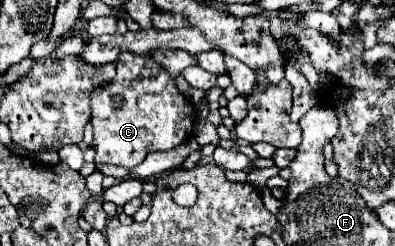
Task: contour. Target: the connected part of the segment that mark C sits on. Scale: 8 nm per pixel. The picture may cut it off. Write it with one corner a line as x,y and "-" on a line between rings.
123,53
117,59
117,77
91,97
91,123
95,129
95,163
133,169
153,151
169,151
195,133
195,105
177,91
175,81
151,57

